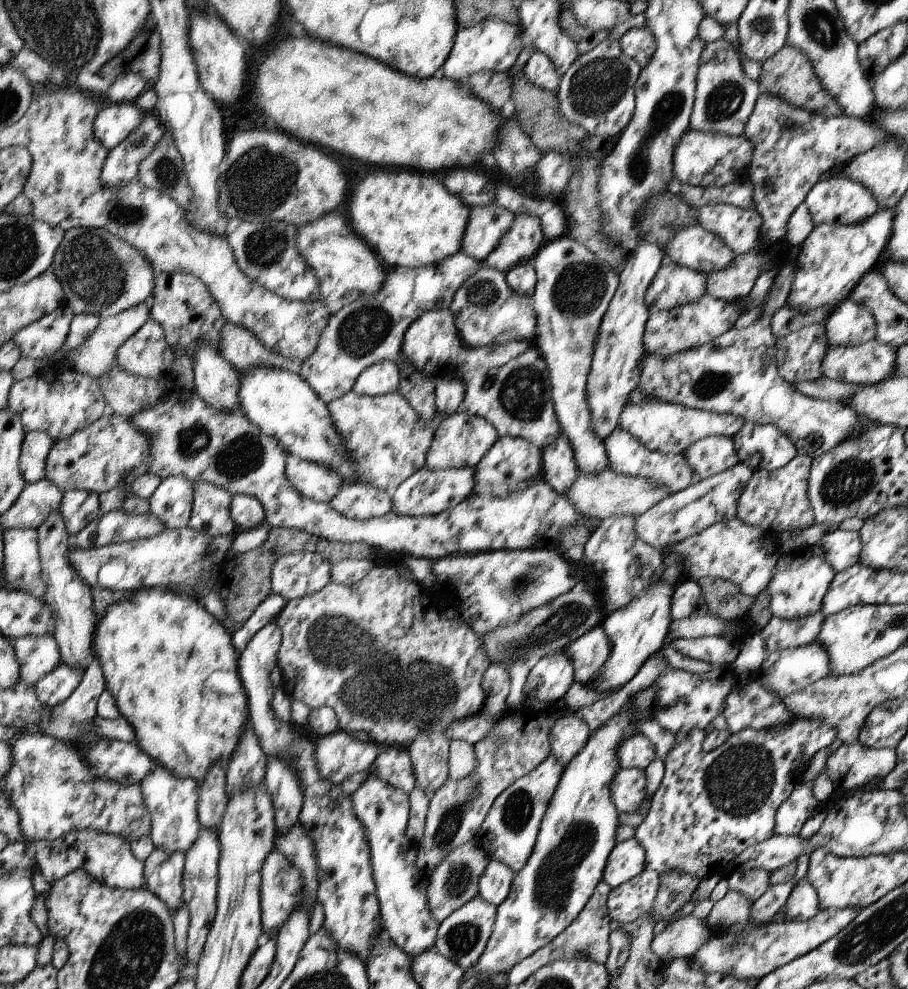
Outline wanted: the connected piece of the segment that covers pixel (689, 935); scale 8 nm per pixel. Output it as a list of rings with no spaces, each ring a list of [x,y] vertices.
[[[687,915],[661,930],[651,942],[651,949],[665,964],[682,957],[691,958],[712,932],[706,920]]]

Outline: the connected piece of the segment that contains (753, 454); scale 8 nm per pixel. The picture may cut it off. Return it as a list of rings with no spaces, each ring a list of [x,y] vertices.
[[[744,421],[732,440],[739,462],[746,463],[753,471],[761,468],[766,470],[779,469],[786,466],[798,453],[792,441],[774,425],[761,425],[752,421]]]

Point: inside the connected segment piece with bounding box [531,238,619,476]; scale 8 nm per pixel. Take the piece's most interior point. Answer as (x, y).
(573, 290)

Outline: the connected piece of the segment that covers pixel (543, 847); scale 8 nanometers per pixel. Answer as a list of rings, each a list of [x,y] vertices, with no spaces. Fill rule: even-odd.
[[[652,683],[635,694],[627,711],[611,716],[605,725],[593,730],[587,743],[567,764],[542,817],[532,854],[524,868],[515,873],[508,896],[497,906],[492,934],[482,956],[470,971],[510,972],[516,963],[552,942],[582,912],[598,883],[603,880],[609,854],[617,845],[619,812],[611,797],[610,783],[620,769],[618,747],[625,739],[638,734],[636,722],[639,719],[654,719],[656,716],[657,684]]]

